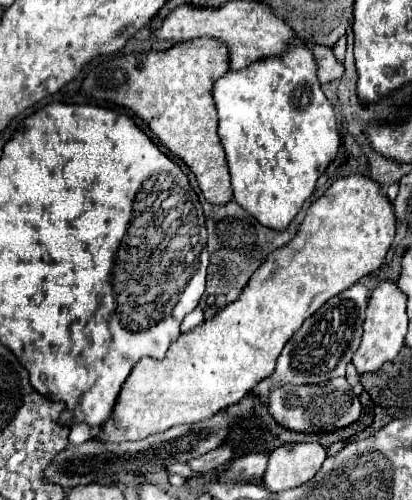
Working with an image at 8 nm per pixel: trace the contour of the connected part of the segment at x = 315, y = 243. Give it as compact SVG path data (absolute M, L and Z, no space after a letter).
M346 176L336 180L322 198L310 204L298 234L284 248L274 250L264 264L252 274L242 294L218 310L210 320L204 320L190 332L182 332L166 350L162 360L142 358L126 378L118 394L112 416L96 434L98 440L126 442L166 432L176 424L192 424L210 418L222 408L238 404L260 380L268 378L284 344L326 300L356 284L362 276L378 270L384 264L386 252L396 234L394 206L380 192L380 186L366 176Z

